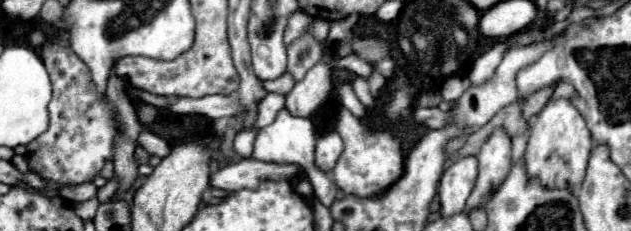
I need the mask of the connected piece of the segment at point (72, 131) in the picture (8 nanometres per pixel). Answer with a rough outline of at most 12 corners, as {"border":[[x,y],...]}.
{"border":[[65,36],[43,48],[51,122],[25,162],[89,182],[115,154],[115,114]]}

